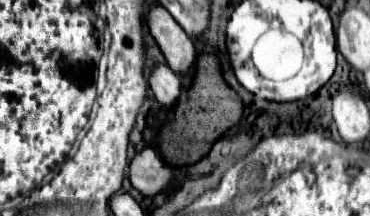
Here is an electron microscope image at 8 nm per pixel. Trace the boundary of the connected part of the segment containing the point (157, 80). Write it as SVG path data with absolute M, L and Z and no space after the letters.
M157 64L151 72L151 80L149 80L157 102L163 108L171 108L181 94L181 80L175 72L171 72L171 68L167 64Z

